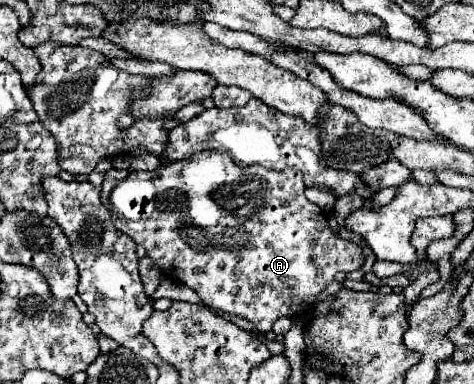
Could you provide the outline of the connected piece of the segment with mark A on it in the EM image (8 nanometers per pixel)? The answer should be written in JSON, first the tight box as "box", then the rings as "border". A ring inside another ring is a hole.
{"box":[111,151,365,333],"border":[[[201,151],[191,155],[191,159],[183,159],[183,161],[175,161],[169,165],[161,165],[155,171],[133,171],[129,173],[127,179],[123,179],[113,191],[111,191],[111,215],[113,215],[113,225],[117,231],[125,233],[127,237],[131,237],[137,245],[147,249],[147,255],[151,259],[155,259],[155,263],[159,263],[159,269],[169,277],[175,279],[187,287],[191,287],[207,305],[211,305],[213,309],[221,309],[239,317],[249,319],[259,331],[269,333],[271,325],[275,319],[287,315],[291,319],[301,317],[305,311],[313,309],[313,303],[317,299],[317,295],[335,279],[337,271],[355,271],[361,269],[365,263],[365,255],[363,249],[357,243],[351,243],[347,239],[335,237],[333,231],[329,229],[327,217],[323,213],[323,209],[319,209],[315,203],[311,203],[305,195],[305,185],[303,185],[303,175],[297,167],[287,167],[283,171],[271,171],[265,169],[261,165],[249,165],[249,167],[239,167],[233,163],[231,155],[227,151]]]}

